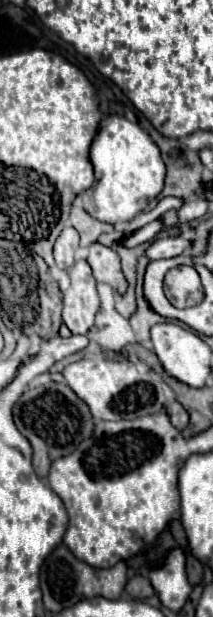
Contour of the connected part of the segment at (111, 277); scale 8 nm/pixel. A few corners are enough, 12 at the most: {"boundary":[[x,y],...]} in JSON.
{"boundary":[[92,242],[86,260],[98,282],[126,290],[120,258],[112,248]]}

